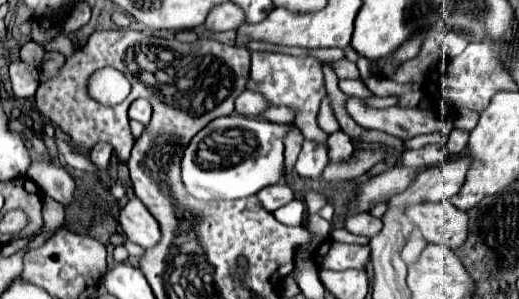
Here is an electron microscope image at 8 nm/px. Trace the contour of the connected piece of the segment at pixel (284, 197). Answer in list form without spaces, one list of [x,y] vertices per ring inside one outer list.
[[[275,184],[275,186],[263,188],[257,196],[269,212],[275,212],[277,208],[281,208],[293,200],[293,190],[287,184]]]

